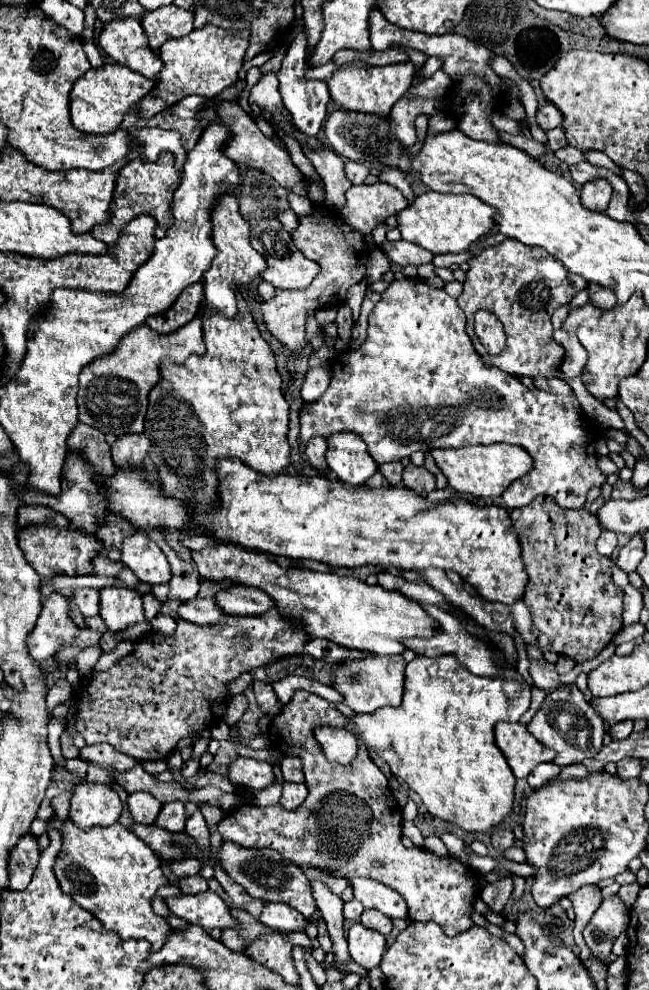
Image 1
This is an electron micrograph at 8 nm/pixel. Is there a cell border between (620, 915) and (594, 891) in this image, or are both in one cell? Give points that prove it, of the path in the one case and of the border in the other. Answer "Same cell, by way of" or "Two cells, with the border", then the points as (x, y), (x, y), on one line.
Two cells, with the border (593, 957), (591, 950), (584, 940), (583, 931), (596, 913), (596, 910), (600, 907), (600, 904), (602, 904), (603, 899)

